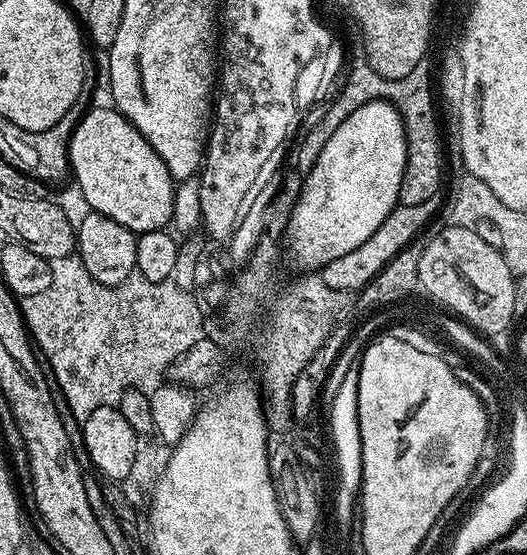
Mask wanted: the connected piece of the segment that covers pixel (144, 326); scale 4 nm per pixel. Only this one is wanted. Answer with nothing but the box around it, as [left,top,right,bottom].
[21,254,200,422]

